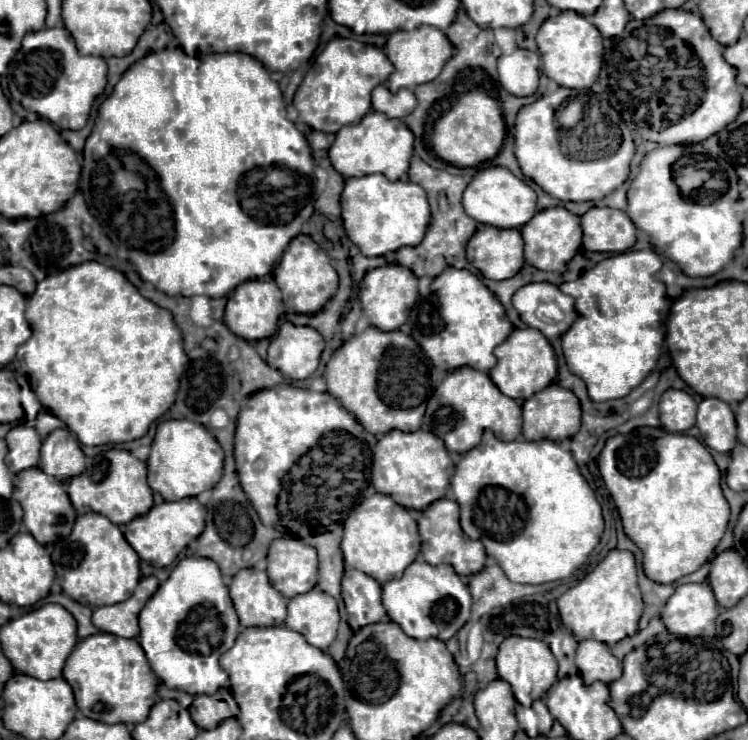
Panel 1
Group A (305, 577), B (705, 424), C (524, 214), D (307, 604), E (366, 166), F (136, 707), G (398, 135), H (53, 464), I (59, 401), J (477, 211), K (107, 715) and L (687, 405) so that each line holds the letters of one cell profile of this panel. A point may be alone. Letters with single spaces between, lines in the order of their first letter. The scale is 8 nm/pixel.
A
B
C J
D
E G
F K
H
I
L

